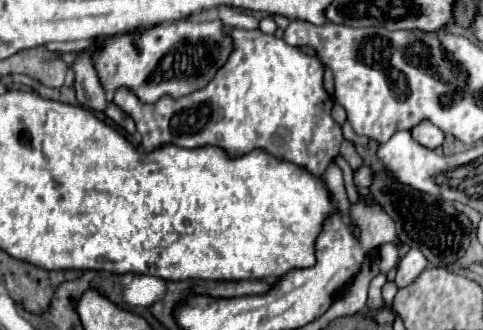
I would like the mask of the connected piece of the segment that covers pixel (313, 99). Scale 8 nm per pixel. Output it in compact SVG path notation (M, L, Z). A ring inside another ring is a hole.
M224 27L224 33L232 39L230 57L204 89L198 89L180 99L164 95L156 103L142 105L140 117L136 117L136 129L142 135L144 151L158 149L166 143L190 149L216 145L226 149L230 157L250 153L252 149L266 149L274 157L294 161L296 165L304 165L314 175L322 175L326 165L340 153L340 143L344 141L344 137L340 125L330 115L334 101L322 87L324 65L320 63L320 59L310 57L300 47L292 47L282 39L266 35L258 29L248 31Z

